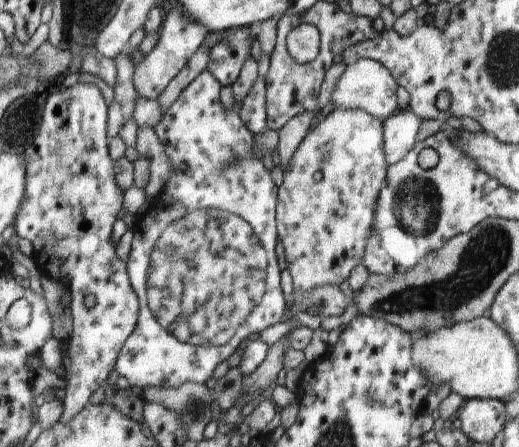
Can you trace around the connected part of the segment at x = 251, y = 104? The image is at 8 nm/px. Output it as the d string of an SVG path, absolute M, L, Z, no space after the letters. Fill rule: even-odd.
M259 77L252 83L242 101L239 117L254 135L261 133L267 125L265 80Z

